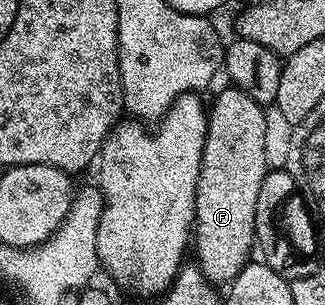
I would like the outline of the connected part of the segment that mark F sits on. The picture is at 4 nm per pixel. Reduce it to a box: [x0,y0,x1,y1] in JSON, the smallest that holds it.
[194,88,270,284]

